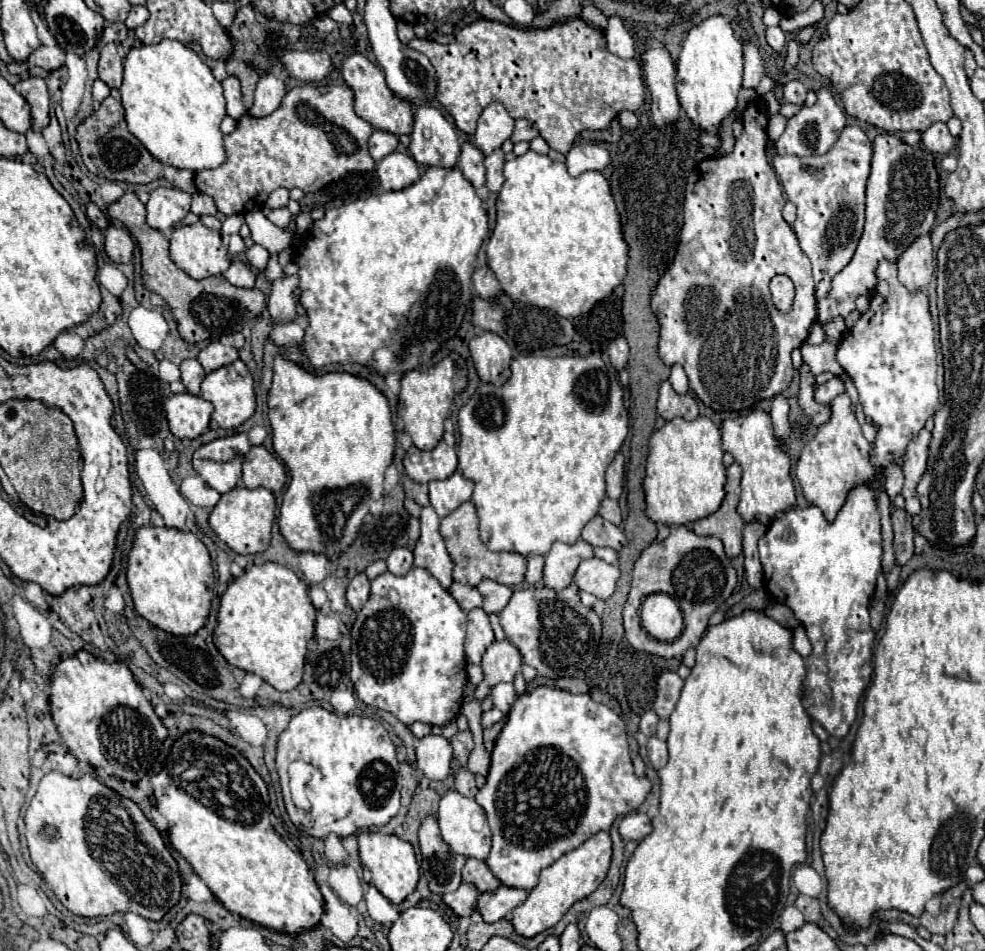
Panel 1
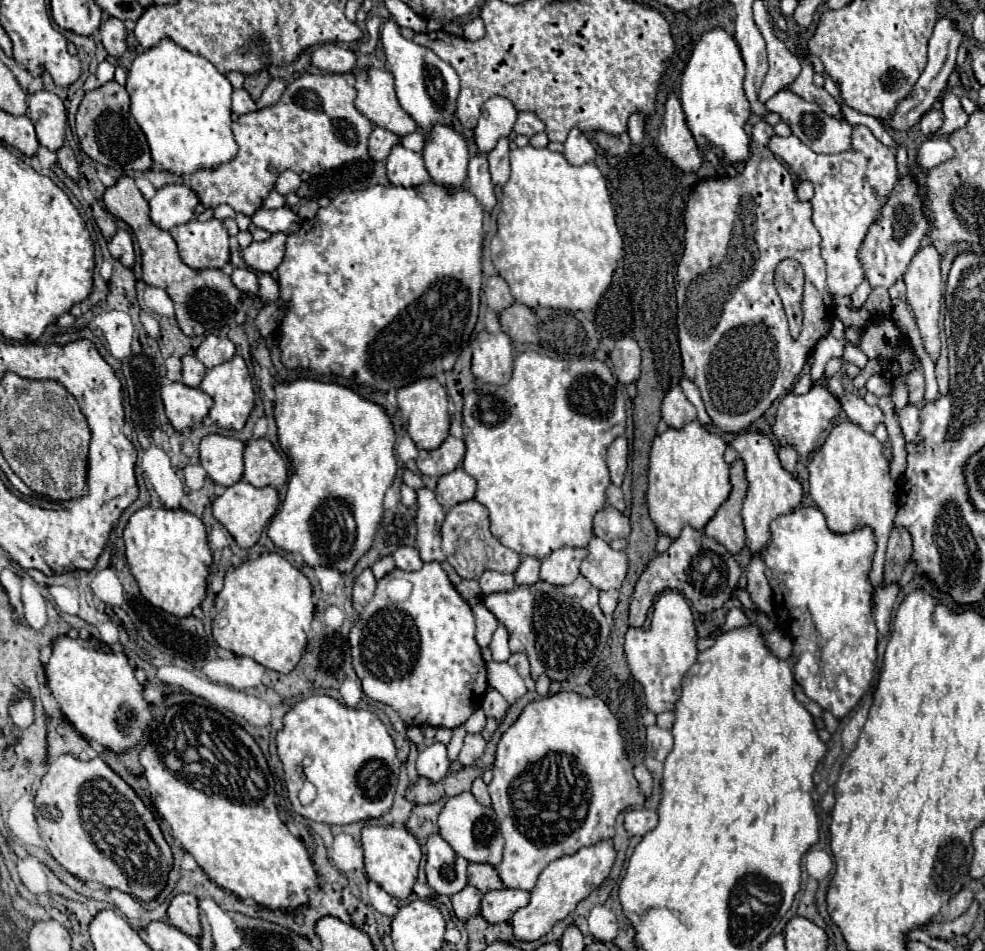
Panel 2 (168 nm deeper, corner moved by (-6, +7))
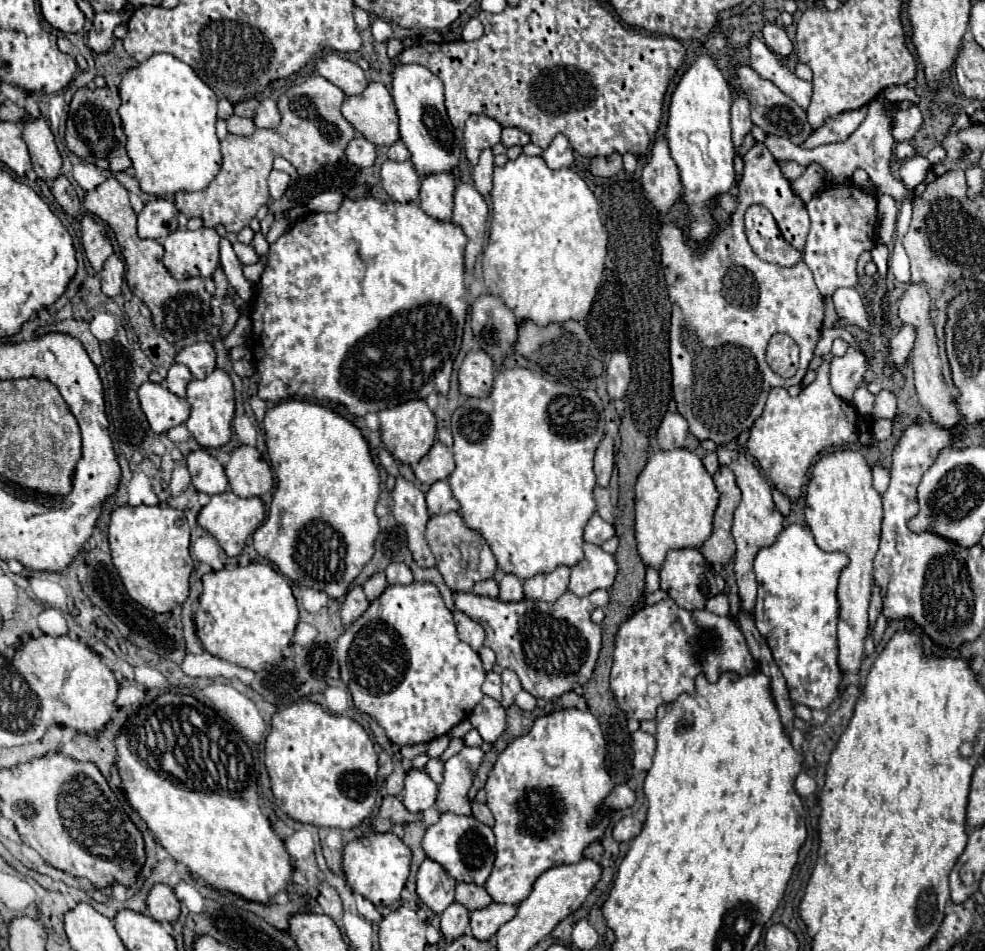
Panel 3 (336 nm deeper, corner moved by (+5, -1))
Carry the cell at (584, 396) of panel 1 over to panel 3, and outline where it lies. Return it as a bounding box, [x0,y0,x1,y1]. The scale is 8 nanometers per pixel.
[448,366,604,580]

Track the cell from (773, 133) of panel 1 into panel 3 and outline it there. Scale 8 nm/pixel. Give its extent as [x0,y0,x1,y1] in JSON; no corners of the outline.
[764,96,914,202]

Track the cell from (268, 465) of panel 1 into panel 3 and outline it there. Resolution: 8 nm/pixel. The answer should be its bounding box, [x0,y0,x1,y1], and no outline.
[226,446,274,498]

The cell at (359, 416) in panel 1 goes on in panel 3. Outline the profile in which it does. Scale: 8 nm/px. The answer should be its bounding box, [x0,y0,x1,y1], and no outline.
[252,400,380,598]

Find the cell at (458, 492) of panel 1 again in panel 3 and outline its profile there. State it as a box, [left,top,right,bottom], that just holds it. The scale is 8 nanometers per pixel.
[426,480,460,516]

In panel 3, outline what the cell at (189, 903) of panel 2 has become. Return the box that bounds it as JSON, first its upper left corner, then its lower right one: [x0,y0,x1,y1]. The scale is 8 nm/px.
[148,884,180,924]

